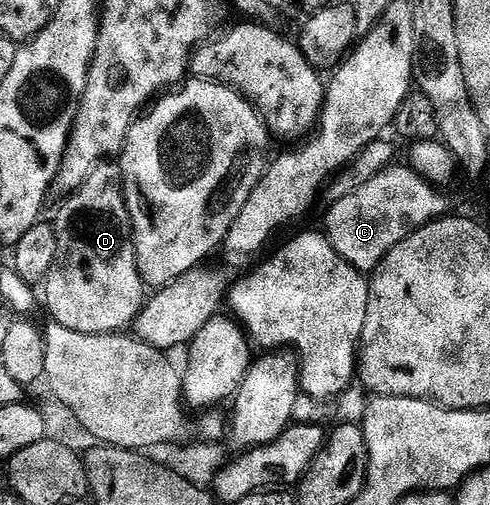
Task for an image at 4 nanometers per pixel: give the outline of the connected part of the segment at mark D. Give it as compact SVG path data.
M115 163L99 164L87 176L82 187L63 201L56 212L54 227L58 238L58 254L48 279L42 285L42 300L48 303L51 319L82 334L106 336L125 331L140 313L146 299L146 285L138 274L138 258L132 241L132 223L126 210L120 169Z

